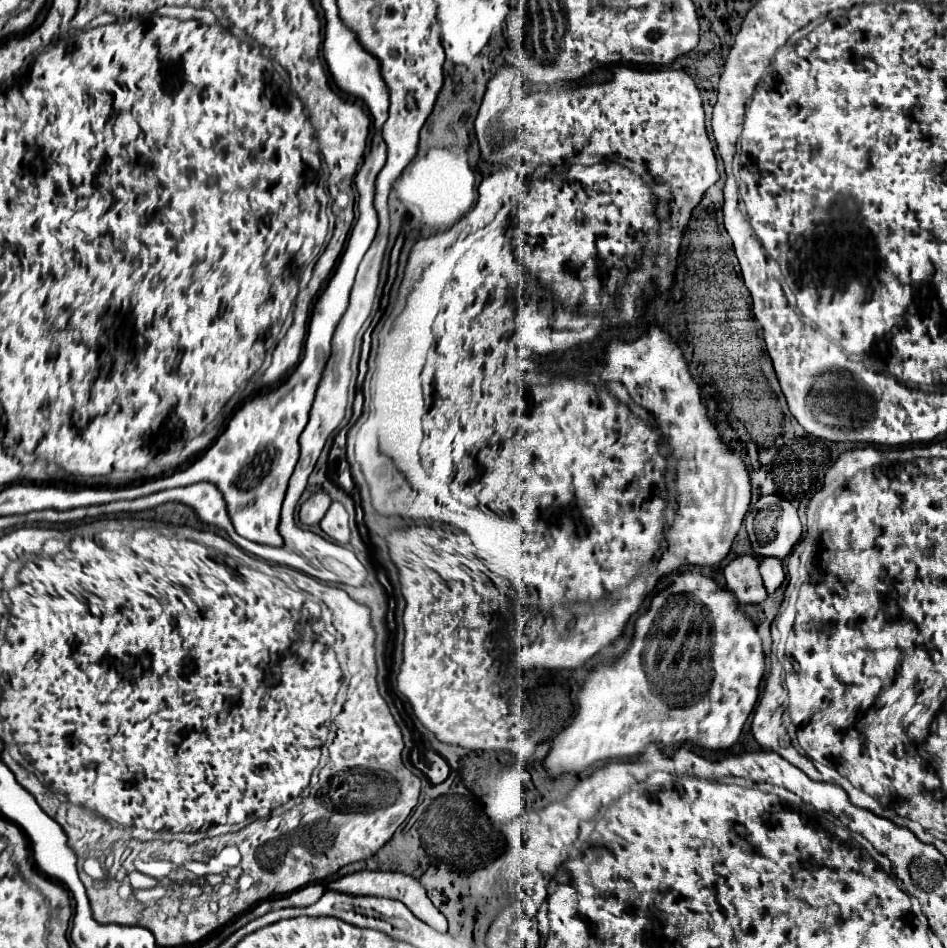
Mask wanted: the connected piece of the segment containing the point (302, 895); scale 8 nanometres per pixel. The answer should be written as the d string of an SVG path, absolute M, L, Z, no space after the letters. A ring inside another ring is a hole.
M309 884L301 890L295 890L283 898L271 898L271 900L263 900L261 904L257 904L255 908L251 908L247 914L243 914L237 922L233 922L233 930L235 928L241 928L245 926L249 920L257 918L257 916L263 916L265 912L271 912L271 910L277 910L277 908L291 908L291 906L309 906L311 902L317 902L319 896L325 892L323 884Z

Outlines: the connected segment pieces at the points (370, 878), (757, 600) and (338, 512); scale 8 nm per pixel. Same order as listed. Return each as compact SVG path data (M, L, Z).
M361 870L327 882L325 888L353 896L383 896L401 900L409 910L427 910L429 902L425 888L413 876L401 872Z
M755 556L735 558L725 566L723 574L727 590L731 590L741 604L761 604L767 598L759 574L759 560Z
M333 502L331 508L327 510L325 518L321 520L321 528L339 544L349 544L351 530L347 524L347 510L343 508L341 502Z

